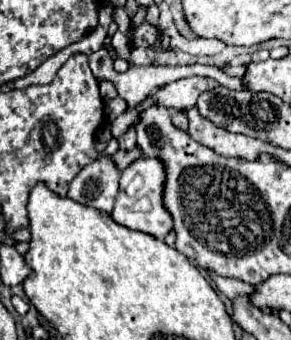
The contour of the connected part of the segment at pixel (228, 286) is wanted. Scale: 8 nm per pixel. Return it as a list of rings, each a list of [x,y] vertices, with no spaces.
[[[209,272],[211,280],[215,282],[215,286],[227,296],[227,298],[235,298],[239,294],[255,294],[255,286],[251,284],[245,284],[241,280],[233,280],[233,278],[223,278],[223,276],[217,276],[215,272]]]

